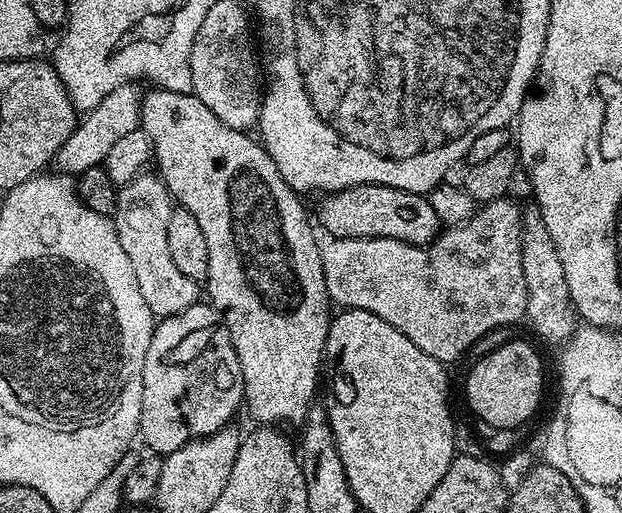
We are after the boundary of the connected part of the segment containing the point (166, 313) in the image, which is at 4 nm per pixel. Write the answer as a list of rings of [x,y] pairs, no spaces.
[[[144,171],[119,189],[113,218],[117,239],[121,239],[121,248],[125,255],[129,255],[129,263],[133,263],[137,287],[141,287],[141,296],[156,319],[177,315],[196,304],[201,297],[200,282],[184,275],[174,265],[169,252],[169,215],[172,208],[173,198],[163,178],[154,172]]]

